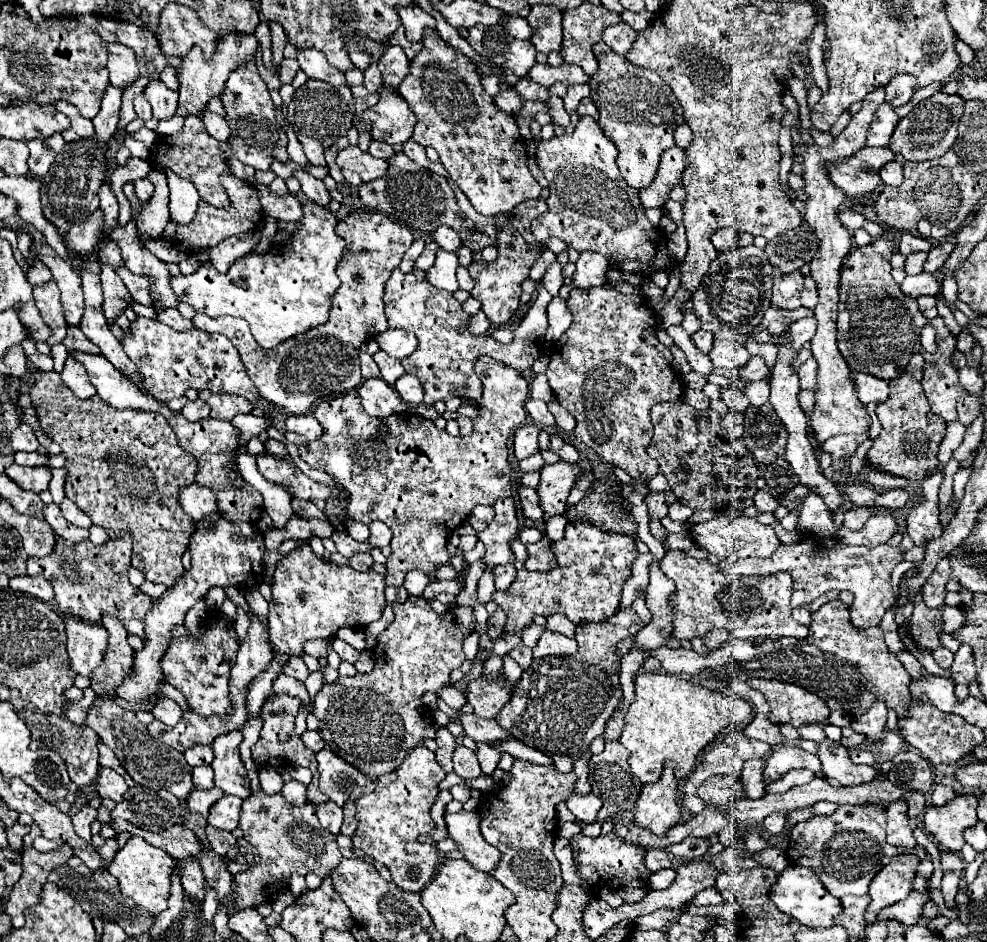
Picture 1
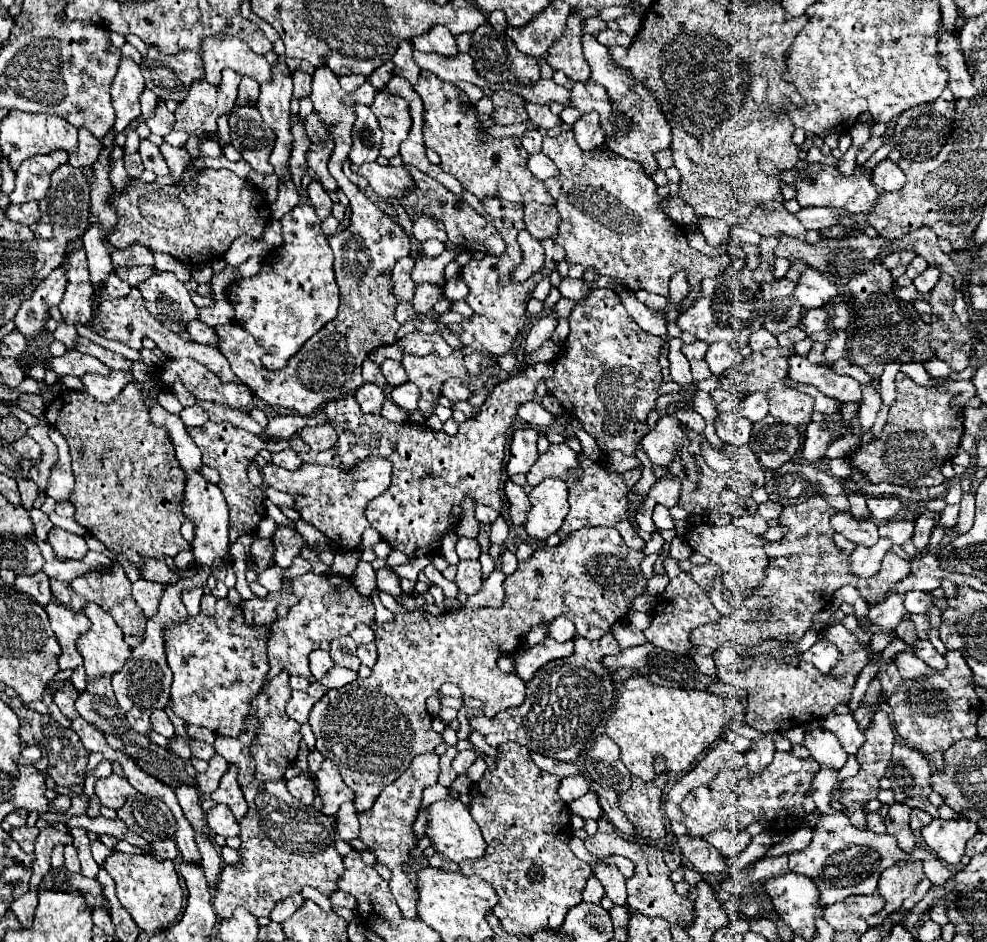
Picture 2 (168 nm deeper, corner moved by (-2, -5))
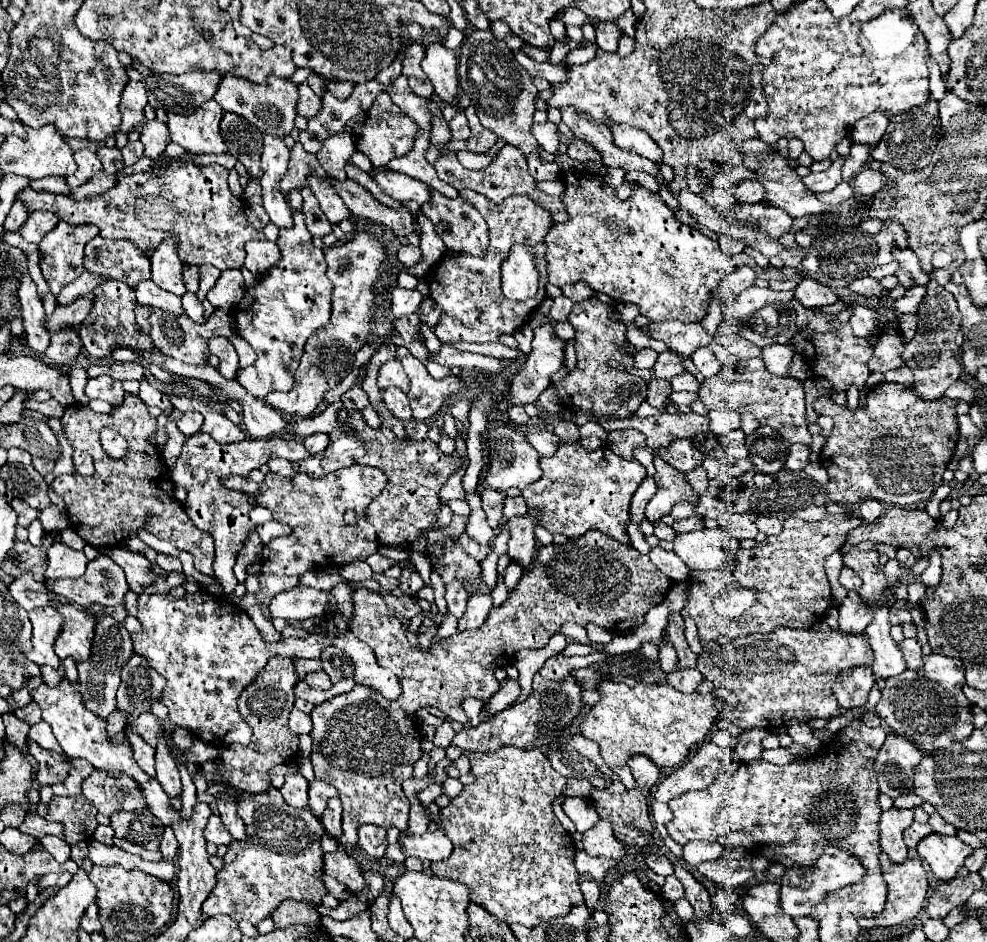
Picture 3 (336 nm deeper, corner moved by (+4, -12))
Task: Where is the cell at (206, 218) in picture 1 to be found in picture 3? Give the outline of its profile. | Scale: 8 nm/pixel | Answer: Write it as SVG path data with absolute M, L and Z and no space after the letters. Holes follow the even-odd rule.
M160 156L160 158L156 160L156 168L154 168L152 172L142 172L142 174L122 176L122 178L118 178L118 182L114 184L114 188L110 188L110 190L106 190L106 192L102 192L102 194L98 194L98 196L84 198L84 200L72 200L72 198L68 198L68 196L64 196L64 194L36 192L36 190L32 190L32 188L24 188L18 196L20 196L20 200L24 200L24 202L28 204L28 210L30 210L30 212L32 212L32 210L48 210L48 212L54 212L60 220L64 220L64 222L68 222L68 224L94 224L94 226L100 228L100 236L102 236L102 238L106 238L106 240L130 240L130 242L134 242L146 256L152 256L152 252L154 252L166 238L174 238L174 240L176 240L176 252L178 252L178 258L180 258L184 264L196 264L196 266L212 264L212 266L216 266L218 270L242 268L242 266L244 266L244 246L246 246L246 242L250 242L250 240L264 240L264 232L258 230L258 228L254 228L254 226L248 222L248 218L246 218L246 202L244 202L242 198L234 196L232 190L230 190L230 186L228 186L228 170L226 170L224 166L218 166L218 164L196 166L196 164L180 164L180 162L172 160L172 162L170 162L172 166L170 166L162 176L156 176L156 170L162 168L162 166L166 164L166 160L168 160L168 158Z

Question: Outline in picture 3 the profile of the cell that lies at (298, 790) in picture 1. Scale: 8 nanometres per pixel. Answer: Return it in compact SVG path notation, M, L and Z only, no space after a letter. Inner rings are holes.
M300 774L286 776L284 786L280 788L284 800L292 808L306 808L308 804L308 782Z

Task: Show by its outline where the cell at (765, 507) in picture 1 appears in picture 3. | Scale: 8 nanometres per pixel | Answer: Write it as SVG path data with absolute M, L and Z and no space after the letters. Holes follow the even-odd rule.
M760 514L758 520L756 520L756 526L760 532L766 532L766 534L778 534L782 530L782 522L772 518L772 516L764 516Z

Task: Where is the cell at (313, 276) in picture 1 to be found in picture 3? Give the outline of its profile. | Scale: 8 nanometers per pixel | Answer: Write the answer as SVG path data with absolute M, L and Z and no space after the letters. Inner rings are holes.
M294 212L294 224L290 228L280 228L280 236L278 236L276 244L282 250L280 262L276 266L272 266L268 272L264 272L258 286L248 288L244 298L236 306L236 330L254 348L254 352L258 356L252 366L248 366L236 374L236 380L256 398L264 398L266 394L270 394L274 390L284 392L284 390L292 388L294 372L304 354L304 344L320 326L328 324L330 308L332 308L332 284L326 278L324 250L320 250L312 244L312 236L306 230L302 212Z

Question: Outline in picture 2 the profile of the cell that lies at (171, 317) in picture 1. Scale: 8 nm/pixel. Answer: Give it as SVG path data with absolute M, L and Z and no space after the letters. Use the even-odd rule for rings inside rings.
M192 321L188 325L188 333L190 333L192 341L196 341L196 343L204 343L204 345L212 345L212 347L218 347L220 345L218 335L214 333L214 329L208 327L202 321Z

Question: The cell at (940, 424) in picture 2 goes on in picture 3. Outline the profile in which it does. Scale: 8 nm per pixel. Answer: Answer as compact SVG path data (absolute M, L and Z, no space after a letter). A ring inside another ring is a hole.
M878 384L868 390L868 408L858 408L854 414L846 406L834 404L828 396L814 400L814 410L818 416L830 416L834 420L834 432L826 440L820 454L820 464L826 468L830 482L824 486L830 500L842 504L854 504L864 498L876 498L896 506L910 506L914 502L926 502L934 490L942 484L942 472L952 460L958 434L958 414L956 400L938 398L922 400L910 386L902 384Z

